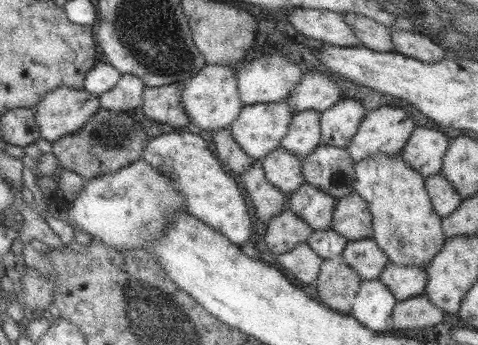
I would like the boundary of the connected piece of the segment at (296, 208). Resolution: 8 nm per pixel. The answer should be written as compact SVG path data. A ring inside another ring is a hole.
M304 182L290 194L289 208L296 216L308 223L312 230L328 230L332 228L337 200L326 191Z

